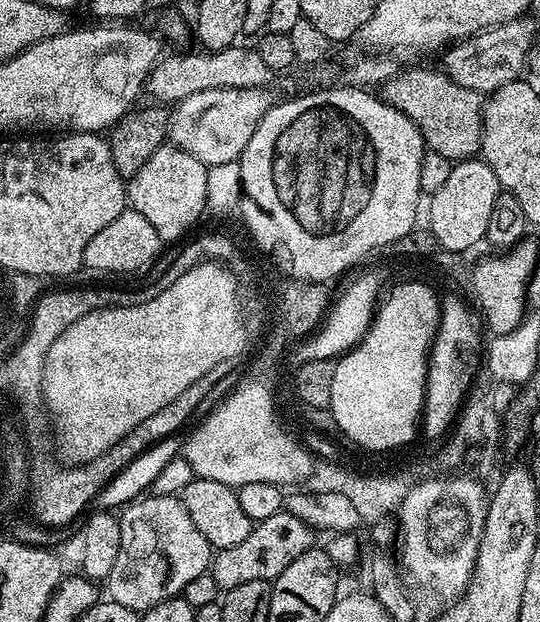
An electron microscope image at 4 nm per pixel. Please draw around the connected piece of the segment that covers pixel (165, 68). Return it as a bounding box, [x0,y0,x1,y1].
[145,44,273,104]

